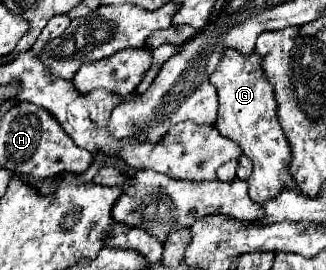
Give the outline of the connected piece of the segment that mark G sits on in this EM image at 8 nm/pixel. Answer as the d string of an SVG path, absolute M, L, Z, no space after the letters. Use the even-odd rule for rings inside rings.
M236 49L222 51L222 59L216 71L210 75L210 83L216 87L220 103L216 129L220 131L222 137L238 143L244 155L254 163L254 171L248 177L250 199L256 203L264 203L290 187L302 193L288 171L290 143L278 123L276 115L278 105L274 99L274 87L270 87L268 77L262 71L262 57L256 51L250 55L242 55Z

